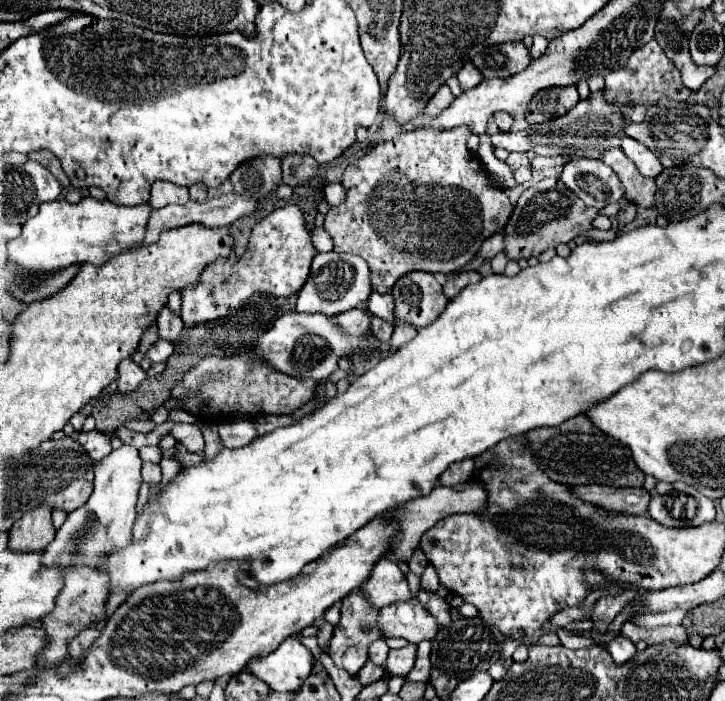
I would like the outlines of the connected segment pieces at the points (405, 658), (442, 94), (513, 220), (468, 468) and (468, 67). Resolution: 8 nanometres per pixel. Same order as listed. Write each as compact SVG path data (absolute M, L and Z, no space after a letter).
M408 643L402 649L390 649L390 655L388 655L388 661L386 661L384 669L390 677L392 675L406 677L414 667L414 659L416 659L416 645Z
M444 85L444 87L440 87L440 89L438 89L438 93L428 101L428 105L426 105L424 113L426 113L426 115L436 117L436 115L440 115L440 111L444 111L444 109L452 103L452 99L454 99L454 95L452 95L450 87L448 87L448 85Z
M558 177L544 179L532 187L528 187L514 207L504 231L506 231L506 249L504 253L510 259L530 259L538 257L542 251L550 247L558 247L560 243L568 243L576 239L580 233L592 229L592 219L598 215L598 209L584 205L582 199L576 199L568 187Z
M462 459L460 463L452 463L452 467L448 467L448 471L444 471L444 475L440 475L440 485L458 485L458 483L466 483L472 477L474 471L474 461L472 459Z
M466 63L466 65L458 71L456 77L458 77L458 81L460 81L460 85L462 85L464 91L480 85L482 79L484 79L484 77L480 75L480 71L476 71L476 67L472 67L472 63Z

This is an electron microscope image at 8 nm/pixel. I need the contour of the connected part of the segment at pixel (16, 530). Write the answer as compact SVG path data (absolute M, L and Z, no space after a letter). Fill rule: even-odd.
M46 505L34 507L30 513L26 513L22 519L18 519L10 533L8 533L8 545L14 551L36 551L44 549L54 539L54 527L52 527L52 509Z

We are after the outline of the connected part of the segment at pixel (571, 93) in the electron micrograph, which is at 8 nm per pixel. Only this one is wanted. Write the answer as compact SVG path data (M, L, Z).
M576 85L542 89L530 101L526 111L526 121L530 125L546 123L548 119L556 119L566 111L570 111L570 107L574 107L578 101L580 101L580 95L576 91Z

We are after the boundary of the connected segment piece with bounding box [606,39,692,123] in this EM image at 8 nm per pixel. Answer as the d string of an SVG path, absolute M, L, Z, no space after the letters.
M652 39L644 47L636 49L628 63L618 69L618 73L610 73L606 77L606 97L614 103L616 109L624 113L628 121L640 123L644 121L646 109L652 107L652 103L658 103L662 97L674 99L674 101L686 101L690 97L690 89L682 85L680 71L672 65L672 61L666 57L666 53L660 49L660 45Z

